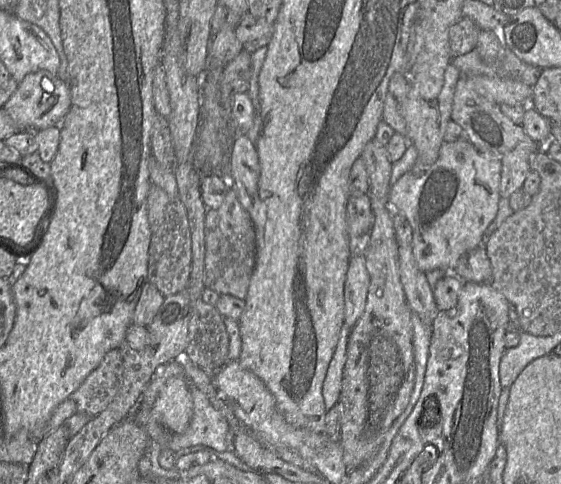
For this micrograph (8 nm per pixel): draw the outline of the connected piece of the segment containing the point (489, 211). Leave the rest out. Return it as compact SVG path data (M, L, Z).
M469 140L443 142L435 163L426 166L416 161L410 171L390 186L388 205L408 219L413 232L412 253L424 273L435 269L451 273L464 253L481 246L483 234L498 211L501 169L501 156L481 151Z

